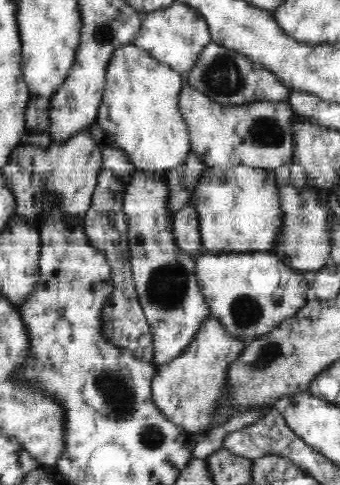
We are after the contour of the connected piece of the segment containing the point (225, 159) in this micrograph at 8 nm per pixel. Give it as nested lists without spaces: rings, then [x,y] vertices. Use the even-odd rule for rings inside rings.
[[[184,83],[179,94],[179,109],[190,133],[190,149],[206,166],[230,166],[243,164],[254,168],[275,169],[294,160],[297,133],[293,125],[297,121],[293,108],[285,102],[253,102],[246,106],[227,106],[212,100],[203,92]]]

